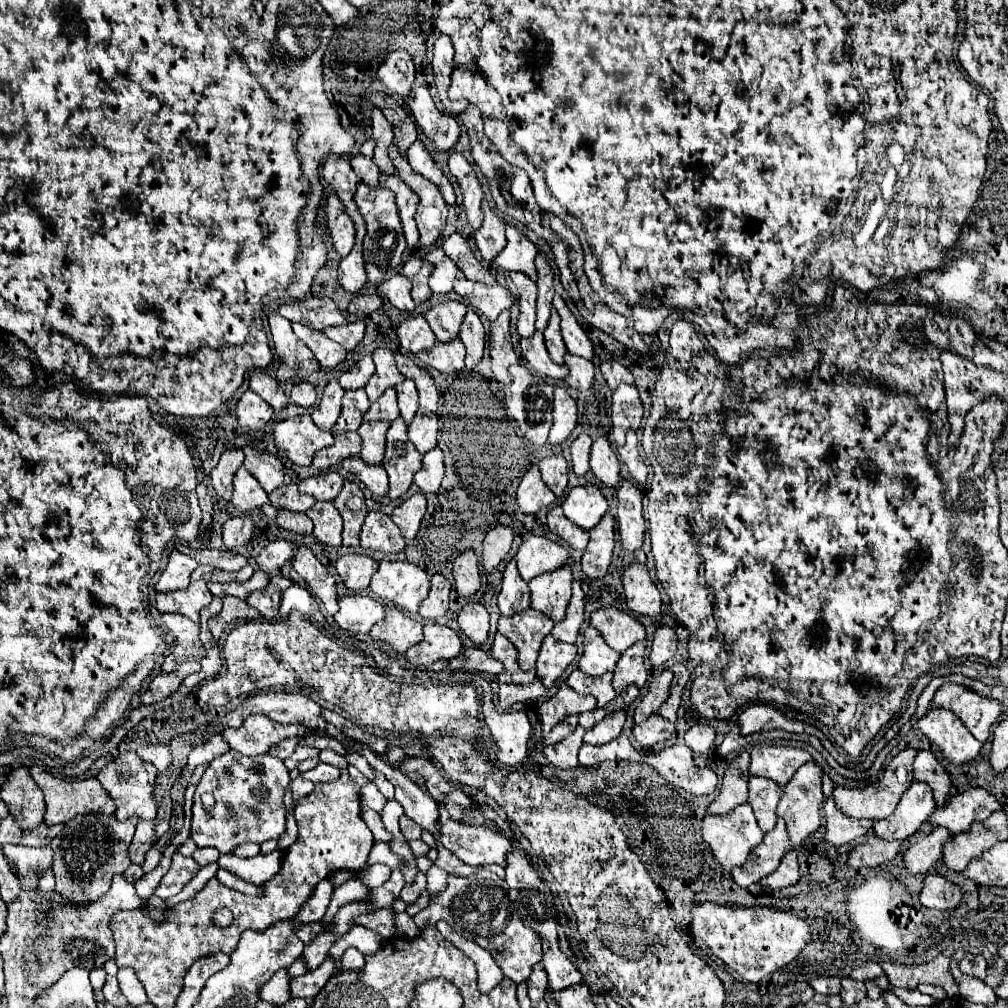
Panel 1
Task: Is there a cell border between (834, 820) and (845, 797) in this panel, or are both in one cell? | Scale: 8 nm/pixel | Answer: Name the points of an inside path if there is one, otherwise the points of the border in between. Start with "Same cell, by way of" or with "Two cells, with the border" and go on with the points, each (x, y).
Two cells, with the border (832, 796), (833, 800), (835, 801), (835, 806), (837, 806), (837, 808), (843, 814), (853, 817), (854, 819), (869, 819), (870, 821), (874, 821)

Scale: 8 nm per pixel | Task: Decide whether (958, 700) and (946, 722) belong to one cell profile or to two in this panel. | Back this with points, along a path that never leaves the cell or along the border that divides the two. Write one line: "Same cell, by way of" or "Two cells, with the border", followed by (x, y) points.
Two cells, with the border (931, 708), (950, 710), (953, 714), (956, 714), (959, 720), (967, 727), (968, 733), (971, 733), (972, 737), (983, 743)

